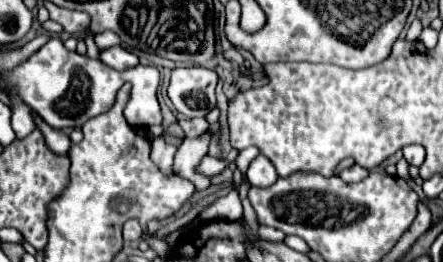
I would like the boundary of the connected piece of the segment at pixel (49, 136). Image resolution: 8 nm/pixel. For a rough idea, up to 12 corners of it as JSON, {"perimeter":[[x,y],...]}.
{"perimeter":[[33,112],[37,130],[49,150],[67,156],[71,148],[65,132],[51,128]]}

